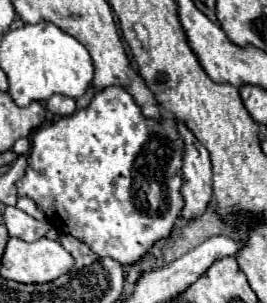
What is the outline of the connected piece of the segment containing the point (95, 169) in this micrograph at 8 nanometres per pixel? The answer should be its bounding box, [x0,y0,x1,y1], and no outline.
[16,86,184,264]

